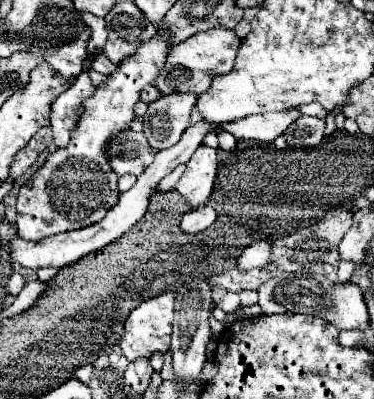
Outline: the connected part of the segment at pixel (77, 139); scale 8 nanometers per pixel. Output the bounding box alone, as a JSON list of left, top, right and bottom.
[17,35,169,241]

